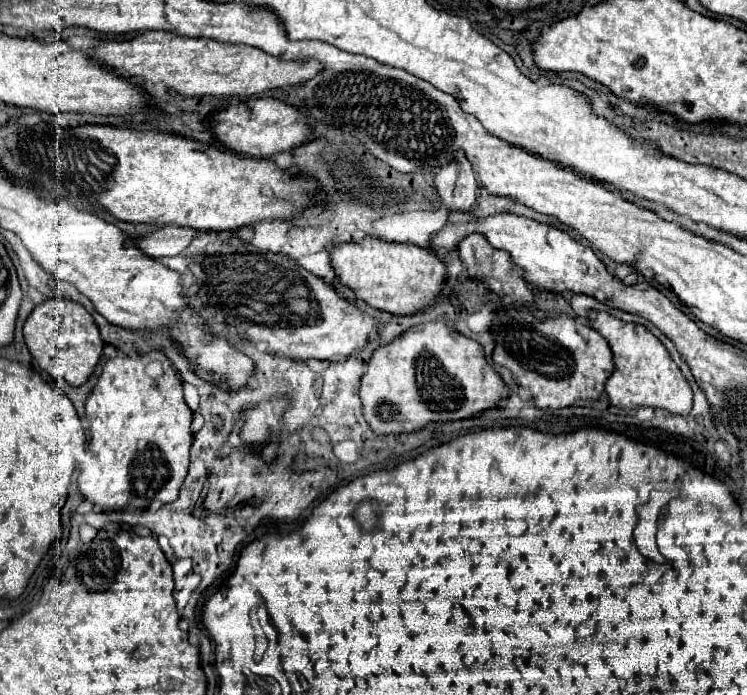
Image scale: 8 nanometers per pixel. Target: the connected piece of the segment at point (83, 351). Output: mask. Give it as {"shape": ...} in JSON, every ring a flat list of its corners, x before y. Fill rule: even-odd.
{"shape":[[48,299,38,305,24,323,24,339,40,369,74,387,80,387,90,379,104,347,92,315,80,303,68,299]]}

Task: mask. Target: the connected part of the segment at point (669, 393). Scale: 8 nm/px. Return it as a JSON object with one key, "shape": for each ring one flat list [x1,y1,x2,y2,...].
{"shape":[[592,313,588,323,610,343,614,353,614,373,606,383,610,403,620,409,664,409,672,415,688,415,692,409,692,389,666,347,642,325,624,323,608,313]]}

